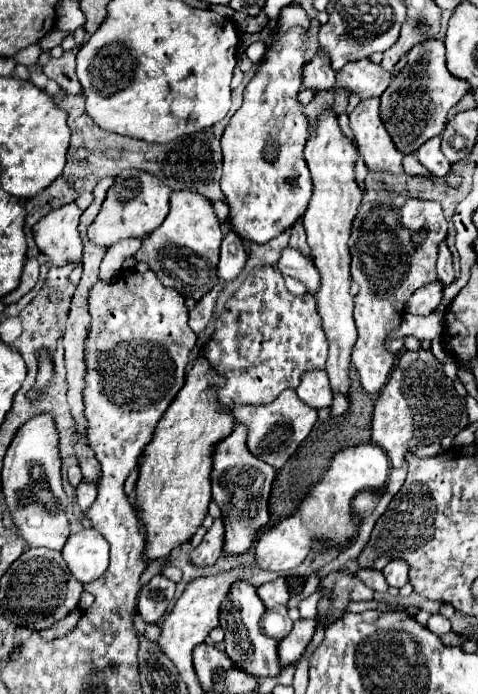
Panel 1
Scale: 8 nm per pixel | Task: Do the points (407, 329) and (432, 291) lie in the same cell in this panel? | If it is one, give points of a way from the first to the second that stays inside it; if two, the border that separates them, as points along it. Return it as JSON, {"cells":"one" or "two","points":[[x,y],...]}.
{"cells":"two","points":[[405,312],[421,316],[428,316],[429,314],[434,313]]}

